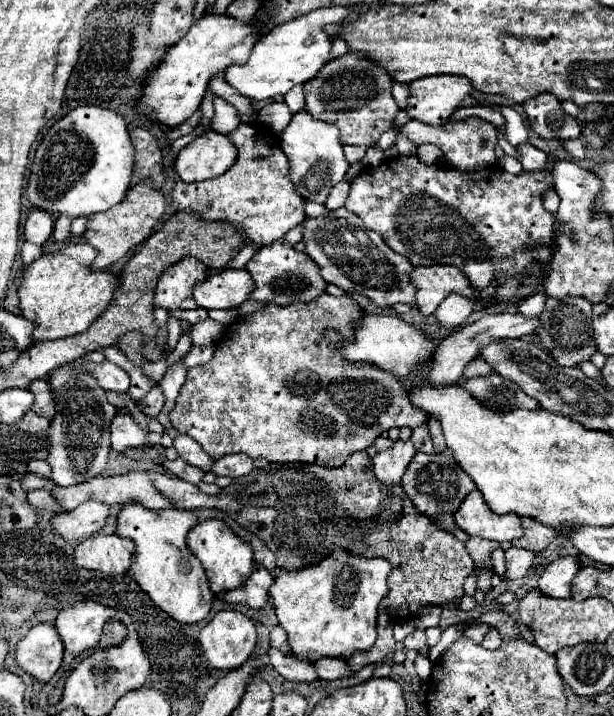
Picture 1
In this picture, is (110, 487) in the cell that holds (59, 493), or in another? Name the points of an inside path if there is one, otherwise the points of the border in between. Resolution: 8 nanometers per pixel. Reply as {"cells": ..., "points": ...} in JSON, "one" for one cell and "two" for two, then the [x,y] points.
{"cells":"one","points":[[85,488]]}

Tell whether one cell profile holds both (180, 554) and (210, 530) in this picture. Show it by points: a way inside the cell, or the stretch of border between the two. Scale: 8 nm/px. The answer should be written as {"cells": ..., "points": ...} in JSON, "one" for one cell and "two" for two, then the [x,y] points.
{"cells":"two","points":[[200,523],[188,532],[187,543],[188,548],[201,562]]}

